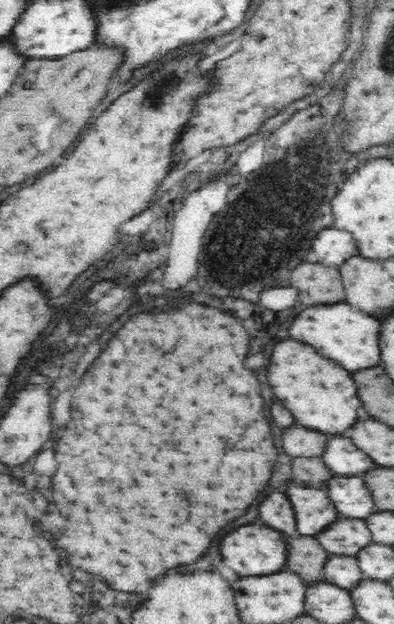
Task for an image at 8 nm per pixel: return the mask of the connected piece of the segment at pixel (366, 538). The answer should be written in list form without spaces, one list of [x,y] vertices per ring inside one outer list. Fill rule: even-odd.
[[[339,520],[319,536],[319,542],[327,552],[355,556],[373,540],[363,520]]]

